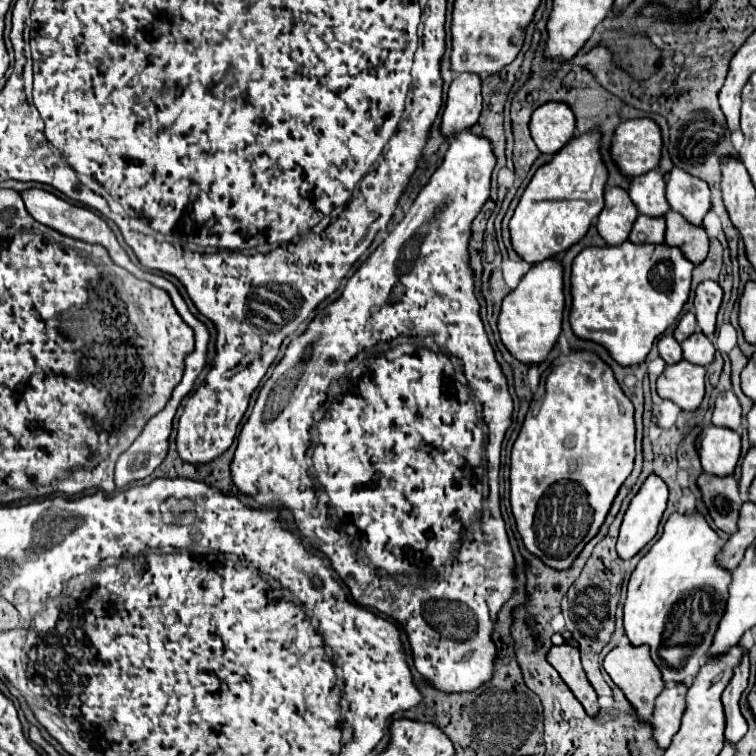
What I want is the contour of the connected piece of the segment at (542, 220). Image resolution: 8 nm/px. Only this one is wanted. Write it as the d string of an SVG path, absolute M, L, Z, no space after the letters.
M596 131L572 139L564 149L554 155L550 163L542 165L528 183L514 211L514 217L510 219L512 249L528 265L558 257L560 253L576 245L588 233L592 221L604 209L602 195L608 171L600 159L598 141L600 133Z

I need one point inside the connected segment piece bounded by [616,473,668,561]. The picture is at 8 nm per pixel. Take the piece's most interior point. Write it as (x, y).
(640, 524)

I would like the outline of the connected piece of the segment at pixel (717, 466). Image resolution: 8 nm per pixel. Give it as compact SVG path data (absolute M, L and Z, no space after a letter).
M710 425L698 435L696 451L706 473L732 475L740 459L740 435L732 429Z

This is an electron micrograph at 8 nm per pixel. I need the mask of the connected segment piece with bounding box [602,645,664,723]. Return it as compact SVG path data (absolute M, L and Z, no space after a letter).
M634 645L614 647L614 649L604 657L602 667L604 667L604 671L610 675L610 679L622 689L622 693L626 695L628 703L630 703L632 709L634 709L636 719L638 719L640 723L642 723L642 721L650 721L654 699L662 693L664 681L660 681L660 671L656 671L656 667L652 665L652 659L650 659L648 649L644 649L644 645L642 645L642 647L634 647Z

